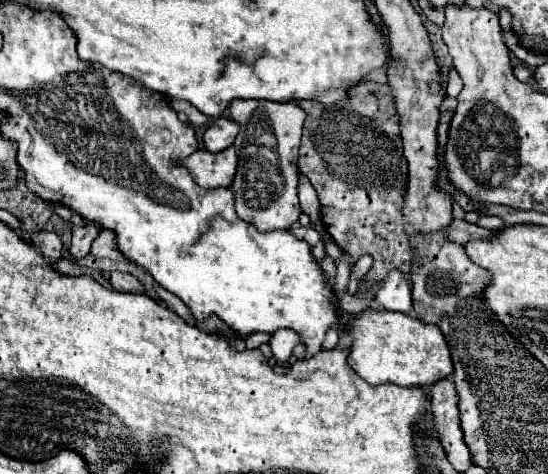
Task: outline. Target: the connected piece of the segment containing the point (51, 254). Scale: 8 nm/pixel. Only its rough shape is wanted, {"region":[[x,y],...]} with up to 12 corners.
{"region":[[37,232],[35,248],[53,264],[63,242],[53,232]]}

